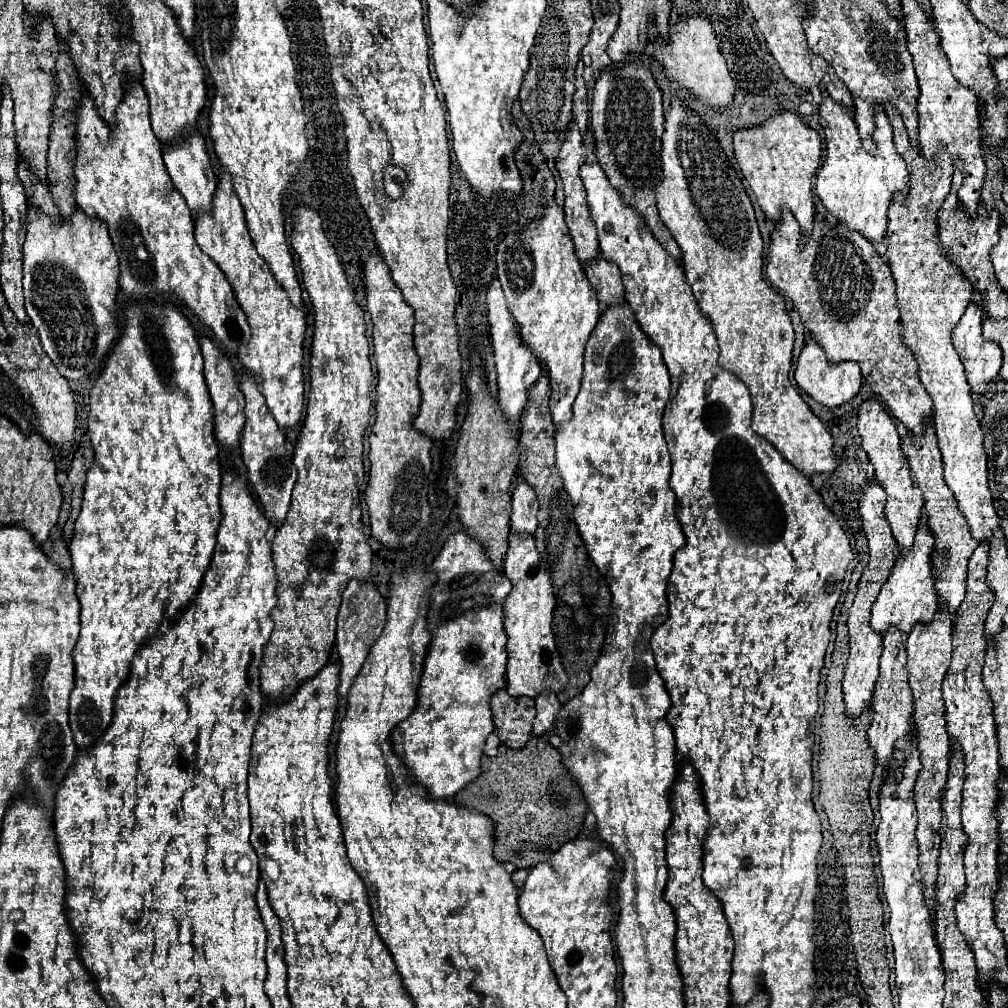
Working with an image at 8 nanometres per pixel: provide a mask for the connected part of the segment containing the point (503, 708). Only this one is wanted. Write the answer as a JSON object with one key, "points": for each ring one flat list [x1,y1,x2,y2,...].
{"points":[[505,689,491,699,495,731,511,749,521,749,529,737,535,719,535,701,529,697,511,697]]}

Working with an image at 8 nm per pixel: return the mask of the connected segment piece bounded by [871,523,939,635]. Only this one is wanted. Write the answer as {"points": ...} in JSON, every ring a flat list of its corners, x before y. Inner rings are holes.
{"points":[[927,523,917,525,915,541,909,553,901,553,895,561,895,567,887,579,887,583,881,587,881,593,877,601,873,603,871,611,871,627,877,633,885,633,889,625,899,627,903,633,911,633,909,629,917,623,929,623,933,615,937,613,937,593,935,593,935,579,931,571,931,553,933,553,933,533]]}

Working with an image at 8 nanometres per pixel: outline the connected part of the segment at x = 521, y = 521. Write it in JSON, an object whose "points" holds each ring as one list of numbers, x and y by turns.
{"points":[[521,481,511,493,511,529,521,533,535,533,537,529,537,495]]}

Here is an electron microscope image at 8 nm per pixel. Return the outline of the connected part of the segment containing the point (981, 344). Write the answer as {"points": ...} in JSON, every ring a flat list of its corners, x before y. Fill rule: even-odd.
{"points":[[969,303,967,311,963,313,959,323,951,331,953,347,957,349,957,353,959,353,961,361,963,361,963,367,965,367,965,373,967,373,967,381,969,381,969,385,971,385,971,389,973,389,973,393,977,397,983,397,987,393,987,389,995,383,995,377,997,377,997,373,1001,369,1001,347,999,347,999,343,989,341,989,339,983,337,981,321,983,321,981,309,975,303]]}

